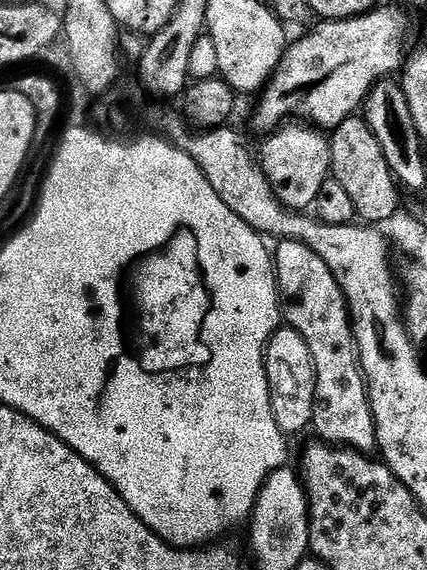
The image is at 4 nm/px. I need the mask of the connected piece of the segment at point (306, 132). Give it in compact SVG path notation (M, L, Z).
M283 125L267 139L270 140L263 145L262 155L260 151L260 166L262 172L266 174L266 180L272 185L274 196L292 211L302 213L307 209L313 208L320 189L332 175L330 170L329 138L321 130L315 129L310 125Z

